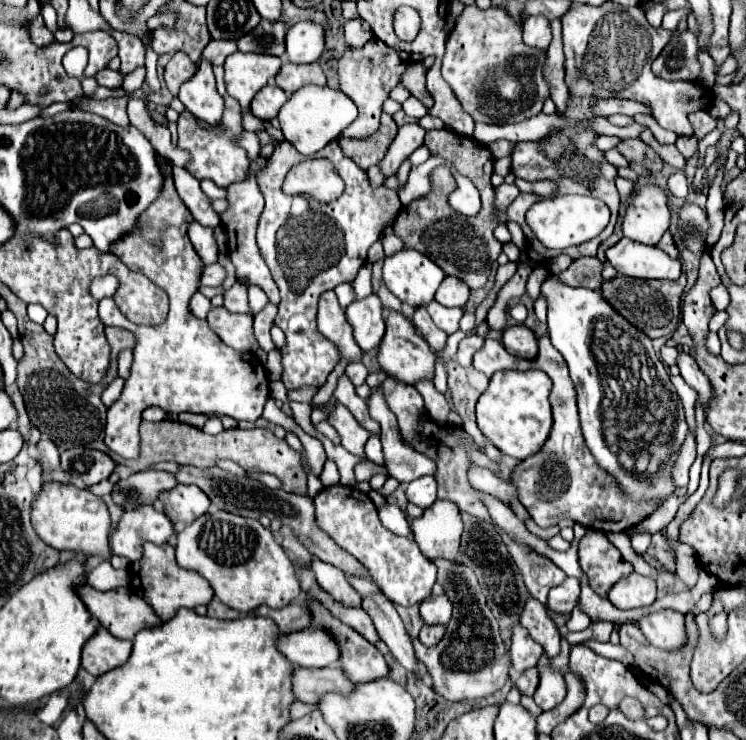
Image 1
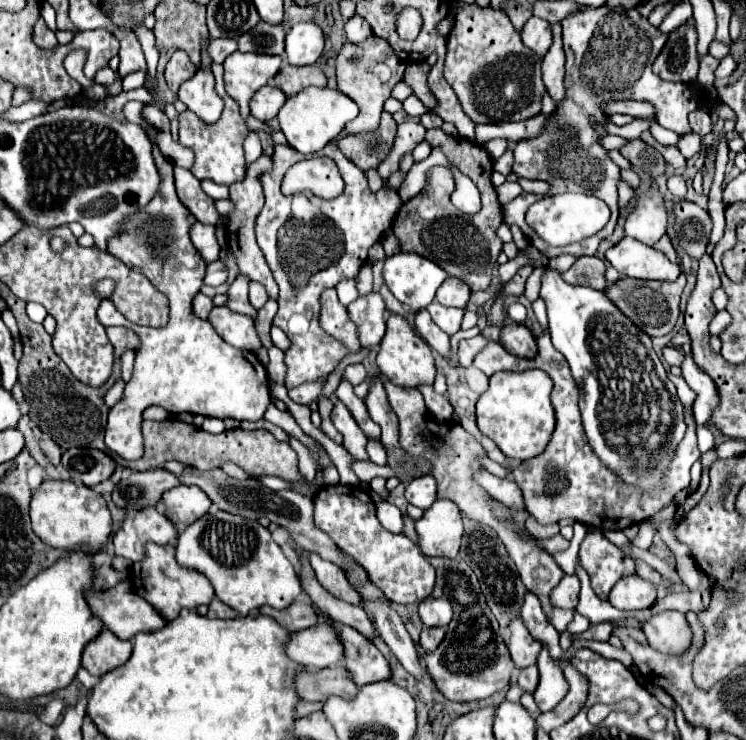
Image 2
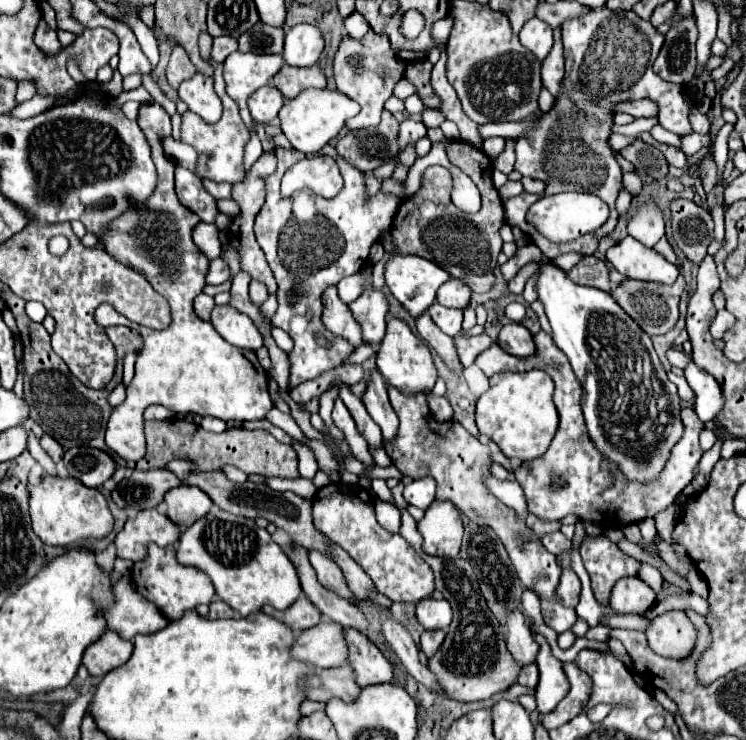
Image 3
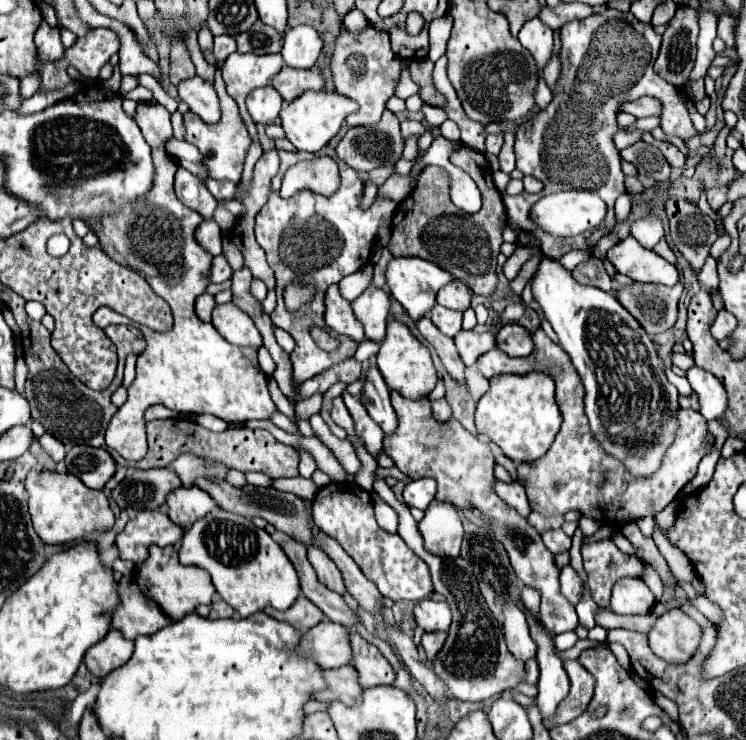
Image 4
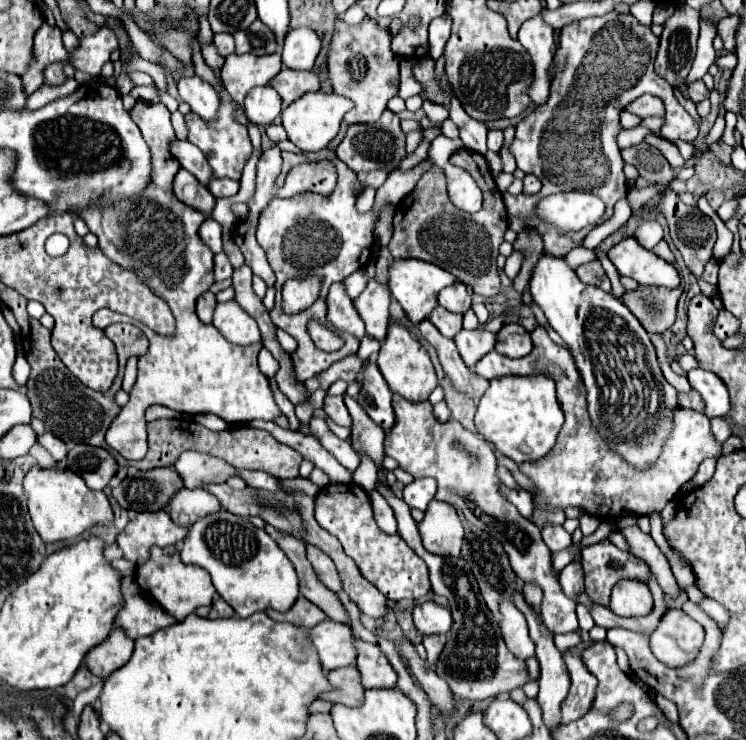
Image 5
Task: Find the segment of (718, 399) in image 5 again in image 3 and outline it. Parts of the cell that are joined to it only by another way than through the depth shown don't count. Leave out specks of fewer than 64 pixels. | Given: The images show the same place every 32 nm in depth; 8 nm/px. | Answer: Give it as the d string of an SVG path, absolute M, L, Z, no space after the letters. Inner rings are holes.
M690 362L684 370L684 376L690 384L690 388L696 394L696 414L700 416L702 422L714 420L720 412L720 408L724 406L724 396L720 390L720 384L716 382L716 378L708 372L704 372L702 368L698 368L694 362Z

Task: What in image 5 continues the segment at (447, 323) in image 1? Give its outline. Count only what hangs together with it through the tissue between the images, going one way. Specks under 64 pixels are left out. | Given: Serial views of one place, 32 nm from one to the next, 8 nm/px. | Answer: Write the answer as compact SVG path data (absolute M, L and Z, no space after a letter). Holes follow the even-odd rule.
M438 306L432 314L430 314L430 322L446 336L446 338L454 338L460 330L462 330L462 316L448 312L446 308Z

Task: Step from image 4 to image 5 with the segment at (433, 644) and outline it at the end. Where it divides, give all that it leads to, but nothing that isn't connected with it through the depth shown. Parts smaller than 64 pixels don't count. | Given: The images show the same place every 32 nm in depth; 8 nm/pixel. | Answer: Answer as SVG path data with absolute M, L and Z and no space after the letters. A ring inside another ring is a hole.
M436 634L436 636L424 636L422 644L424 644L426 652L428 652L426 662L428 662L430 666L434 666L434 664L436 664L436 660L438 660L438 656L440 656L440 652L442 652L442 648L444 648L444 644L446 644L446 636L444 636L444 634Z

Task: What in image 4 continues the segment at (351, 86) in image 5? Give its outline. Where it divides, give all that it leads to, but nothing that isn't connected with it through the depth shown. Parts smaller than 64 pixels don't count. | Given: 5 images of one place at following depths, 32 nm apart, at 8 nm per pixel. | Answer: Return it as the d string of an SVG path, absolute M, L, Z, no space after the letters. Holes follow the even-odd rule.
M368 22L362 32L350 32L344 26L340 28L340 34L336 36L336 46L330 60L332 80L338 94L348 96L350 100L356 100L358 110L350 116L346 116L348 126L374 126L384 108L386 102L394 96L396 84L400 80L400 58L390 50L390 36L384 30L372 28Z

